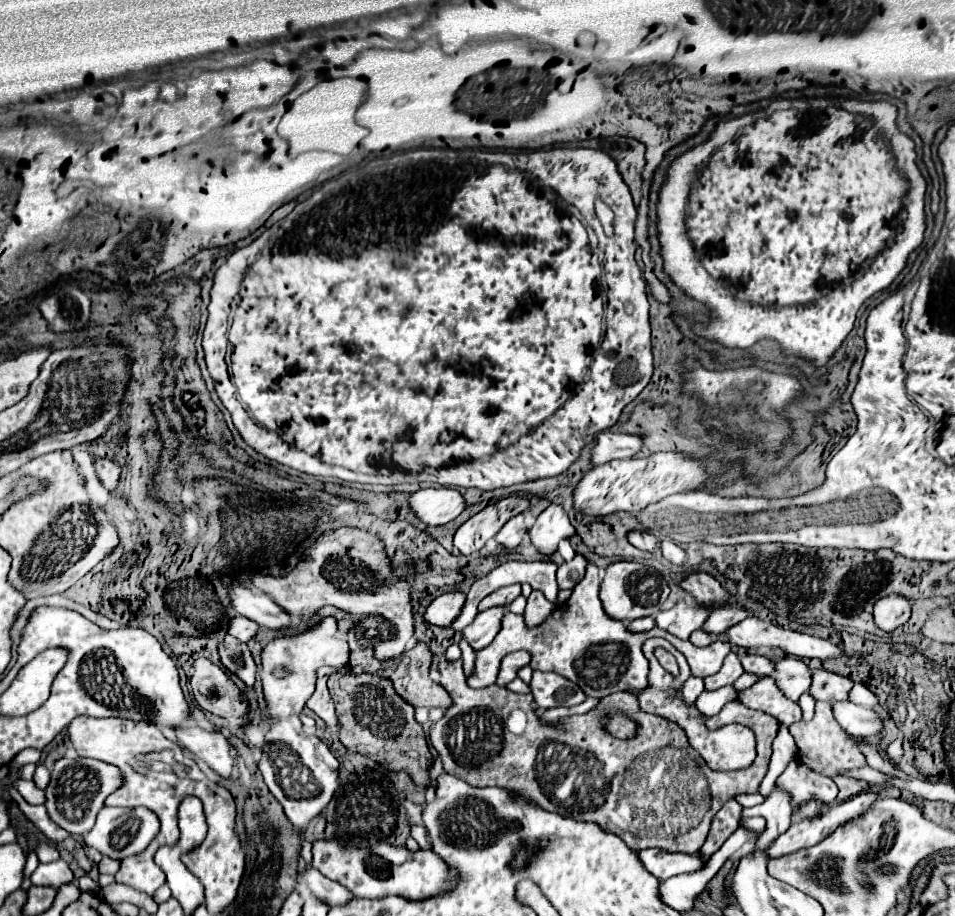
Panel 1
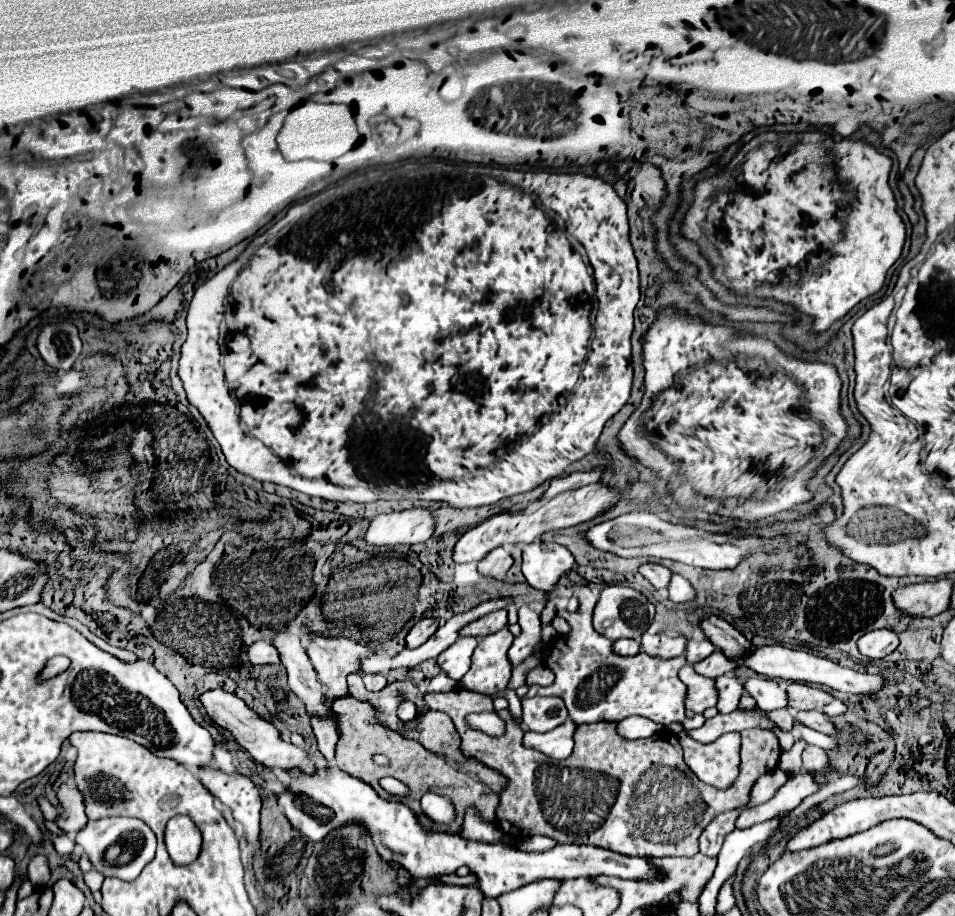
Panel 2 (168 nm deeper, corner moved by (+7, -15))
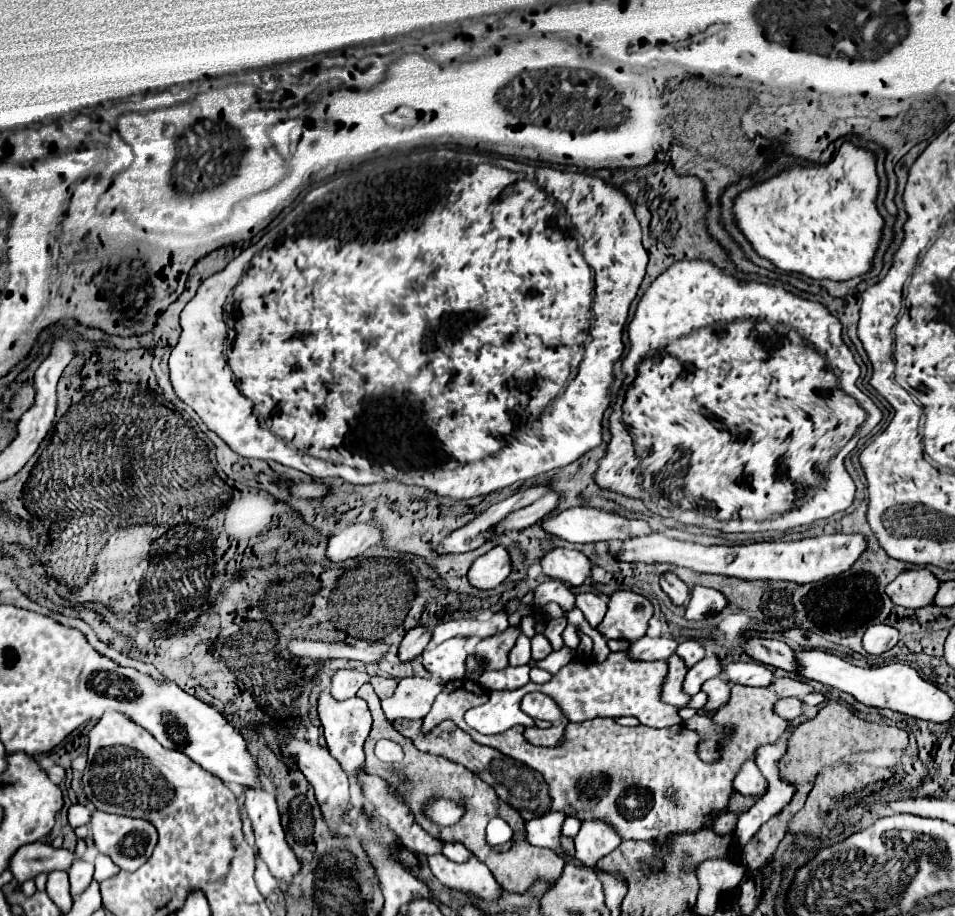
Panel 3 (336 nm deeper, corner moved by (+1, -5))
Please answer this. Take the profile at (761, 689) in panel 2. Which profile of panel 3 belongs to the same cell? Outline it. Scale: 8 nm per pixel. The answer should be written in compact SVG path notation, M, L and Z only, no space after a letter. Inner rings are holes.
M735 662L723 666L723 678L731 684L745 684L745 686L769 686L775 674L759 664L759 662Z

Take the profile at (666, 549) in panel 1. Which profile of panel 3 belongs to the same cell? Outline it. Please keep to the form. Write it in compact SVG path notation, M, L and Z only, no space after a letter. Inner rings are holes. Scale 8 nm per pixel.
M697 586L691 590L691 602L687 604L685 618L703 620L705 616L709 616L713 612L721 612L725 606L727 606L727 598L721 592L717 592L713 588Z

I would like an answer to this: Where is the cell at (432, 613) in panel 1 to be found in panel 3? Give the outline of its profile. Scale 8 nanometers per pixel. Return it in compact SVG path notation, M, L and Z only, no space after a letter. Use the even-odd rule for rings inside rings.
M417 626L417 628L409 630L409 632L405 634L405 638L401 640L401 644L399 644L399 652L397 652L399 660L401 660L401 662L411 662L411 660L415 660L419 654L423 654L425 646L429 644L429 640L431 640L431 632L429 632L427 628Z

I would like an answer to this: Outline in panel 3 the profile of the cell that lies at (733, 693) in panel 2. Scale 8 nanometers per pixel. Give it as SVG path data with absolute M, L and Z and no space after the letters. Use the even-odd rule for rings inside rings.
M711 678L709 682L705 682L701 686L701 690L707 694L707 704L703 706L705 712L713 712L721 706L727 704L729 700L729 692L731 692L731 684L723 678Z

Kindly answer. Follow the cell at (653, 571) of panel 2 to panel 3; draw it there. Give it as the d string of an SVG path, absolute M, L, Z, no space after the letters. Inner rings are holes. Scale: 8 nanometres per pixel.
M669 572L663 574L661 576L661 588L671 598L671 602L675 606L685 606L689 602L689 596L691 596L689 586L685 586L685 582L681 582L675 574L669 574Z

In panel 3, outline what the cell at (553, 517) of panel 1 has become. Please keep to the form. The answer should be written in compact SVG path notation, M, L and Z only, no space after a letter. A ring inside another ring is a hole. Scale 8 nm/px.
M555 548L545 554L541 568L545 576L561 580L569 586L581 586L591 574L591 562L579 550L571 548Z

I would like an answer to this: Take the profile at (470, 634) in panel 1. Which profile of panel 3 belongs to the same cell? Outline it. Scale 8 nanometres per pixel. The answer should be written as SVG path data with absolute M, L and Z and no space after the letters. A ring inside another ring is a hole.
M451 638L443 644L427 648L423 652L423 666L427 672L451 682L465 676L465 658L465 638Z

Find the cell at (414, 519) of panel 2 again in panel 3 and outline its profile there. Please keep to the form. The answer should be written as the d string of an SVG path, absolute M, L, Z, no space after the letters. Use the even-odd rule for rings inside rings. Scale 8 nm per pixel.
M353 524L339 534L329 538L325 556L341 564L345 560L357 560L369 546L375 546L381 540L381 530L371 524Z

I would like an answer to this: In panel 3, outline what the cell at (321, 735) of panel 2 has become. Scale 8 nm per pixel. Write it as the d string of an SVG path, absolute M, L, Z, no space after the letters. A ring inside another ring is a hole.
M358 774L356 777L350 777L349 783L351 803L353 804L355 811L359 810L363 801L367 802L375 808L375 812L379 814L379 818L381 818L387 826L391 826L391 828L395 830L395 834L399 834L401 842L405 842L407 848L419 850L421 854L427 854L427 856L429 856L429 854L441 854L443 842L441 842L441 840L435 840L433 836L429 836L429 834L415 822L413 812L409 810L407 802L405 802L397 792L391 792L389 784L387 784L383 778L367 774Z

